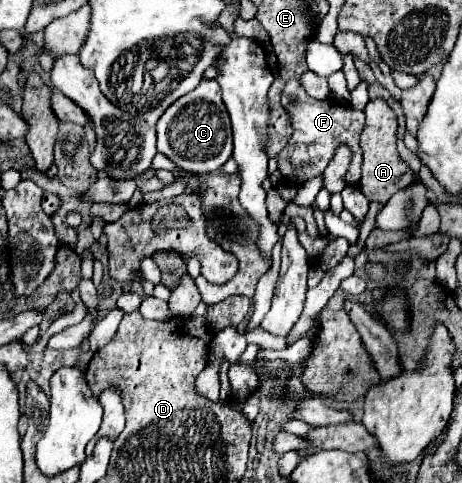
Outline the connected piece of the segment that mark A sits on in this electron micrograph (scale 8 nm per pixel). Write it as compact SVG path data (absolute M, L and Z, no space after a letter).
M383 98L371 100L365 106L365 128L361 132L361 150L363 150L363 176L361 176L361 192L375 202L385 204L397 190L407 188L415 174L407 166L407 162L397 152L397 114Z

